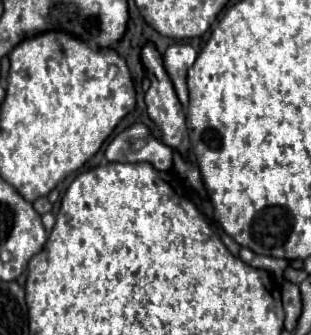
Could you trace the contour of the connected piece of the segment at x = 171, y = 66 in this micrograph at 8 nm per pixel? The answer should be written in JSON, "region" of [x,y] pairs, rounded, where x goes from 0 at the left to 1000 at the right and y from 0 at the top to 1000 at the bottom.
{"region":[[[569,125],[569,131],[543,137],[524,161],[537,221],[550,227],[550,245],[563,257],[563,275],[569,275],[588,322],[601,322],[601,251],[595,251],[601,203],[621,197],[627,173],[633,173],[633,149],[601,125]]]}

